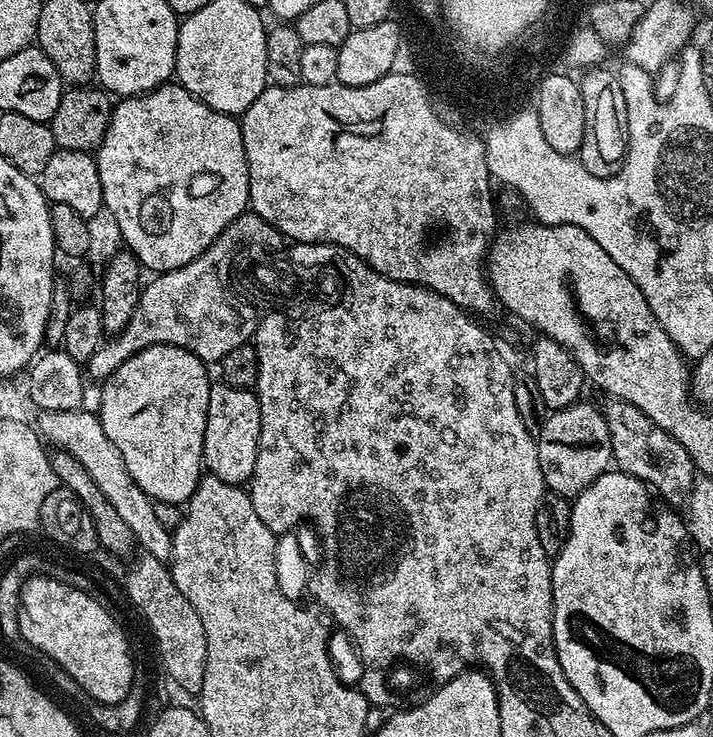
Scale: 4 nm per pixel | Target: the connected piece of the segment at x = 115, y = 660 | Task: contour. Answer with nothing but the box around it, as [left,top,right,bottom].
[20,574,138,704]

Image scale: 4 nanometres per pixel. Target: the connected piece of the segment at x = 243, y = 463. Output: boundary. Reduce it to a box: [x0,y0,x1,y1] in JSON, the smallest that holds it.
[203,383,260,485]

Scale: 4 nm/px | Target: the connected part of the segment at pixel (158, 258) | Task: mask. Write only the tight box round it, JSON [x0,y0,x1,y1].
[94,82,250,274]

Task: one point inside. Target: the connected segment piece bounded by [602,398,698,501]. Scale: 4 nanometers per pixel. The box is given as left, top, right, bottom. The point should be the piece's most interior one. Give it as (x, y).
(640, 447)

